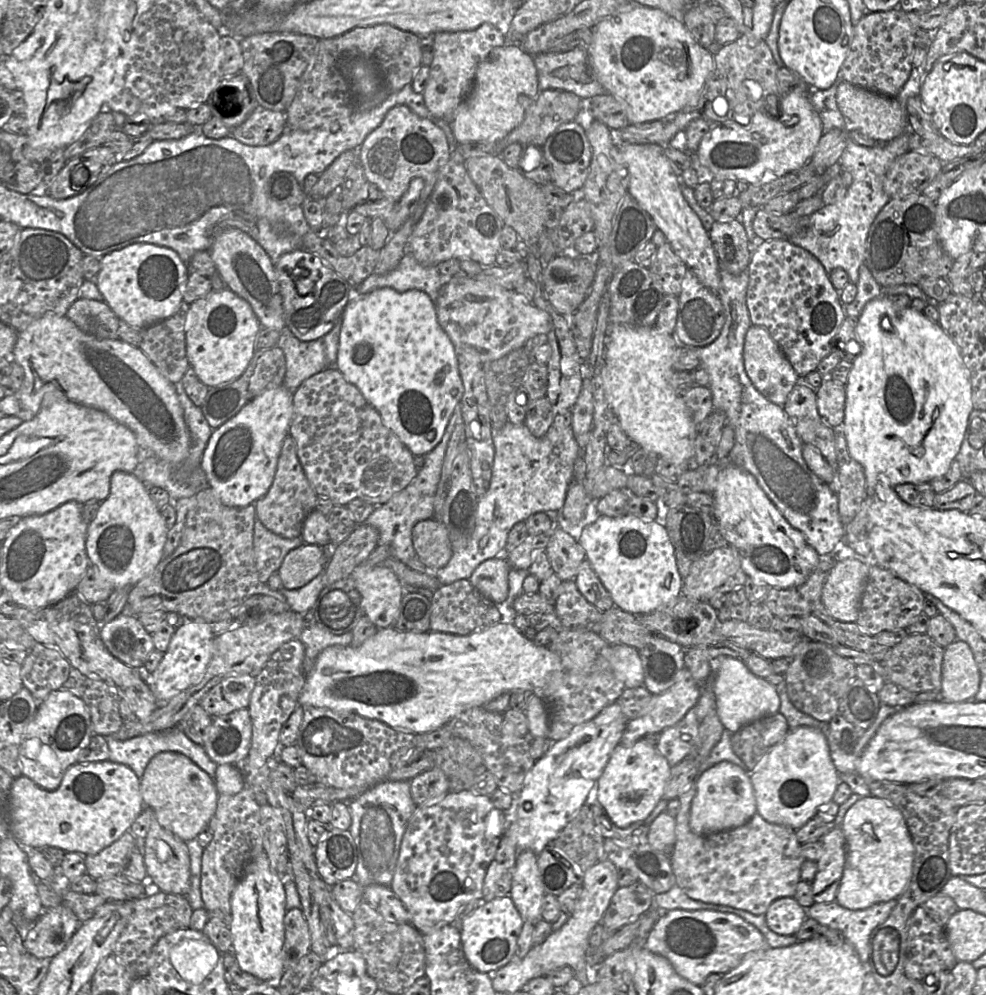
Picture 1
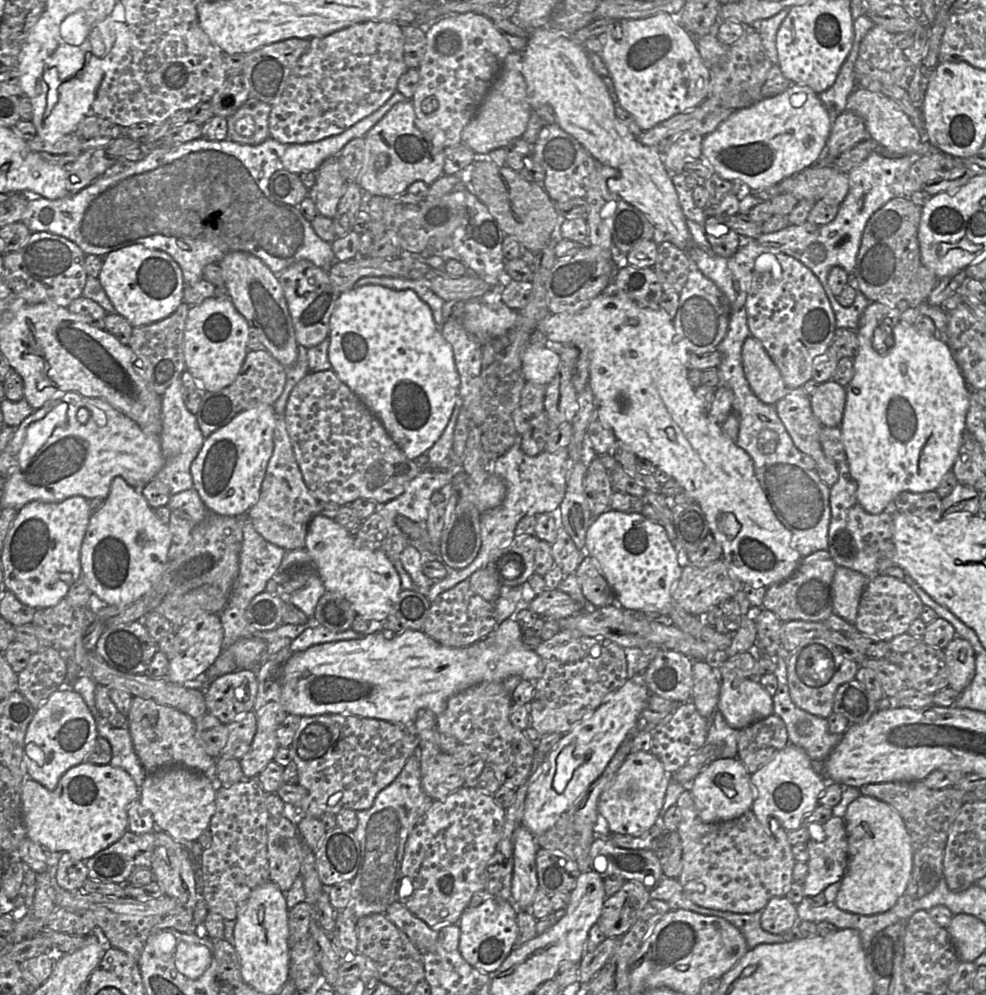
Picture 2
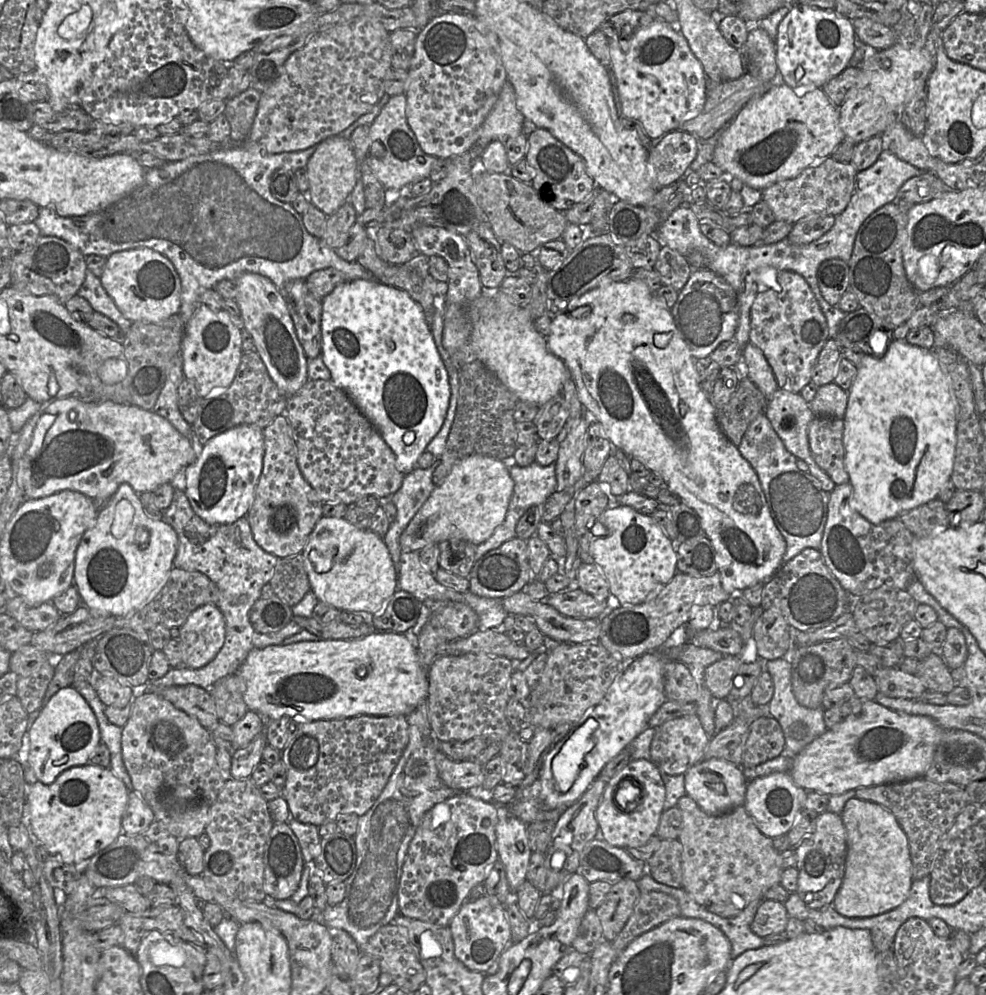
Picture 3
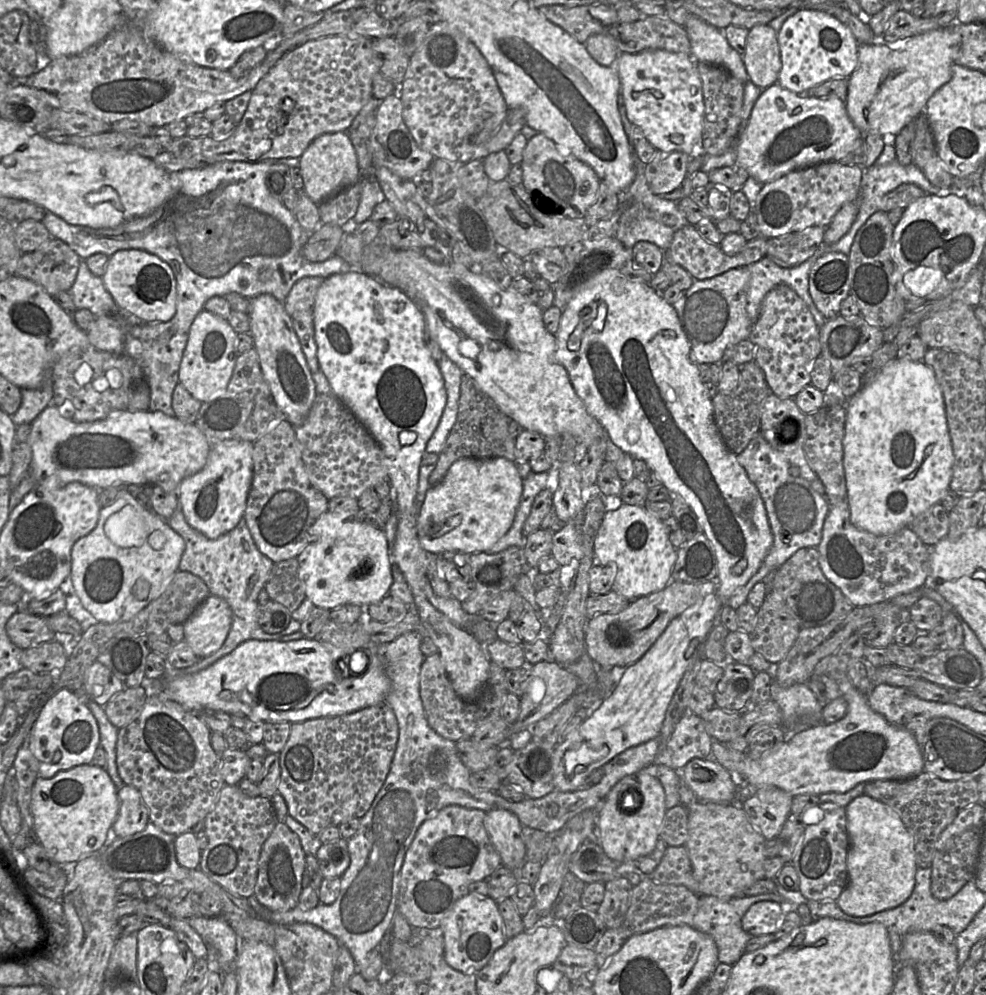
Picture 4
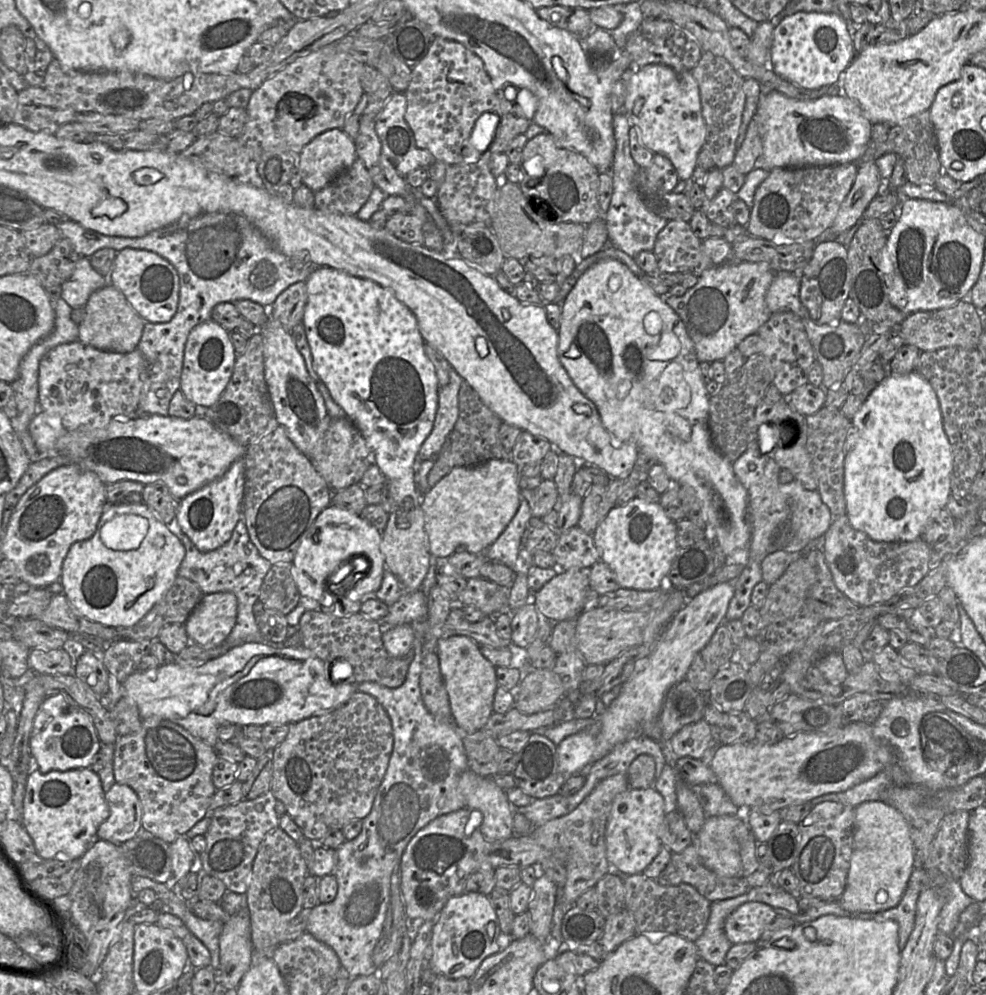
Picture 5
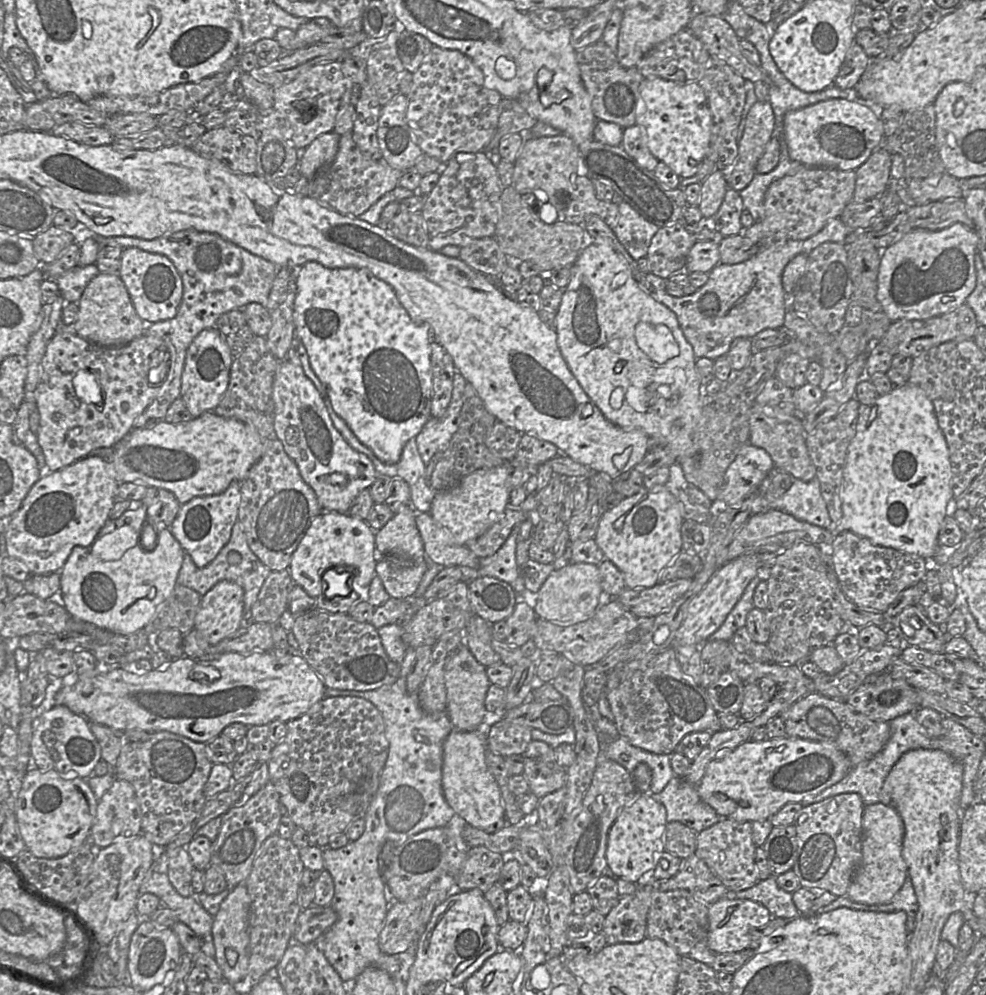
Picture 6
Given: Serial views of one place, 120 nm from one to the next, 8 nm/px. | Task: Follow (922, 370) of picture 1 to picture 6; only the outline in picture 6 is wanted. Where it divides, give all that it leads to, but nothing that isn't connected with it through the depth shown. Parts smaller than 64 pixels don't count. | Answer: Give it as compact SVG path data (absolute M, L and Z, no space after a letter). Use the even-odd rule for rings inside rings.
M906 383L902 386L895 386L889 393L879 396L873 404L861 405L861 411L854 426L856 433L848 447L843 473L841 489L842 517L838 523L837 533L851 531L868 539L874 545L893 548L922 558L934 557L940 546L938 544L938 534L947 514L948 502L953 498L953 491L951 489L952 468L949 449L945 435L938 424L932 401L927 397L924 390L915 385Z

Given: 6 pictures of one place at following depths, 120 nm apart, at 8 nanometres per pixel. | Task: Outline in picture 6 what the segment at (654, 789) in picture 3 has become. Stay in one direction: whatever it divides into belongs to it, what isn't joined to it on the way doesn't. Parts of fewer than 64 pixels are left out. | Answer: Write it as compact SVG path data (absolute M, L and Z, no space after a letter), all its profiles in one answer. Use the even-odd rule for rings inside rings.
M636 790L636 796L621 810L608 832L605 856L607 866L614 875L635 883L647 871L653 870L659 855L665 851L664 832L666 824L666 809L663 804L655 800L650 793L640 793Z

